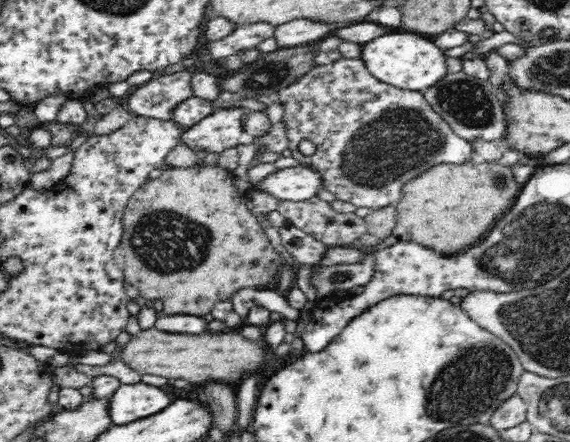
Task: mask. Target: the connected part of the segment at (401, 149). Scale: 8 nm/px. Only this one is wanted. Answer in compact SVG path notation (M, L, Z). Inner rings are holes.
M358 56L341 57L336 61L332 61L326 65L313 66L307 73L304 73L299 79L292 84L287 85L273 95L274 103L282 107L282 122L284 125L285 137L287 138L287 147L291 152L291 156L298 165L306 165L307 168L315 170L321 176L323 188L333 194L336 199L347 201L356 208L365 207L370 211L373 209L381 209L386 206L397 205L401 199L402 187L411 181L413 177L419 177L419 173L435 167L437 164L463 164L467 161L475 159L473 145L462 137L455 135L449 124L427 103L421 91L413 91L410 89L399 89L393 85L387 85L378 79L375 79L365 67L363 60ZM302 139L312 141L318 146L316 154L311 158L304 158L300 155L297 147Z

